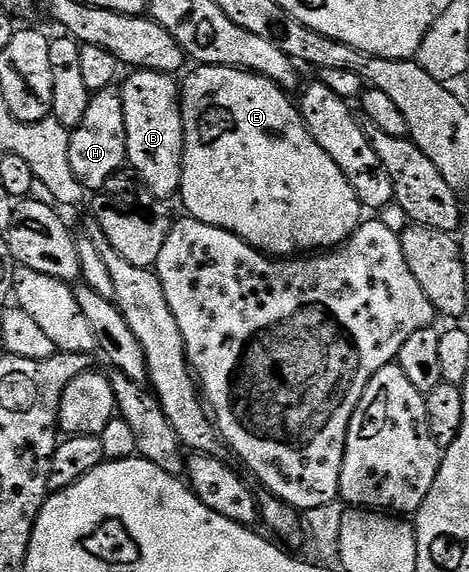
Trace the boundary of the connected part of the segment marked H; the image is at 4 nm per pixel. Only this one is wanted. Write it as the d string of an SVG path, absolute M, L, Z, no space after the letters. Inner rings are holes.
M113 87L91 95L88 110L80 126L70 132L68 146L68 162L72 166L72 174L87 190L102 190L118 171L126 159L126 135L124 134L124 112L121 95Z

